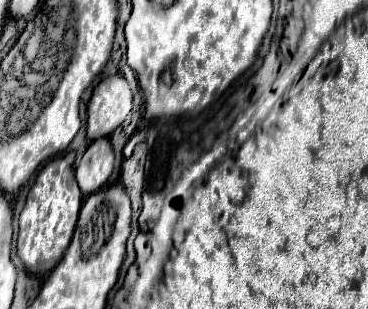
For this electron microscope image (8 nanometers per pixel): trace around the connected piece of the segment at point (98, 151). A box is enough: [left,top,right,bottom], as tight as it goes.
[75,138,115,194]

